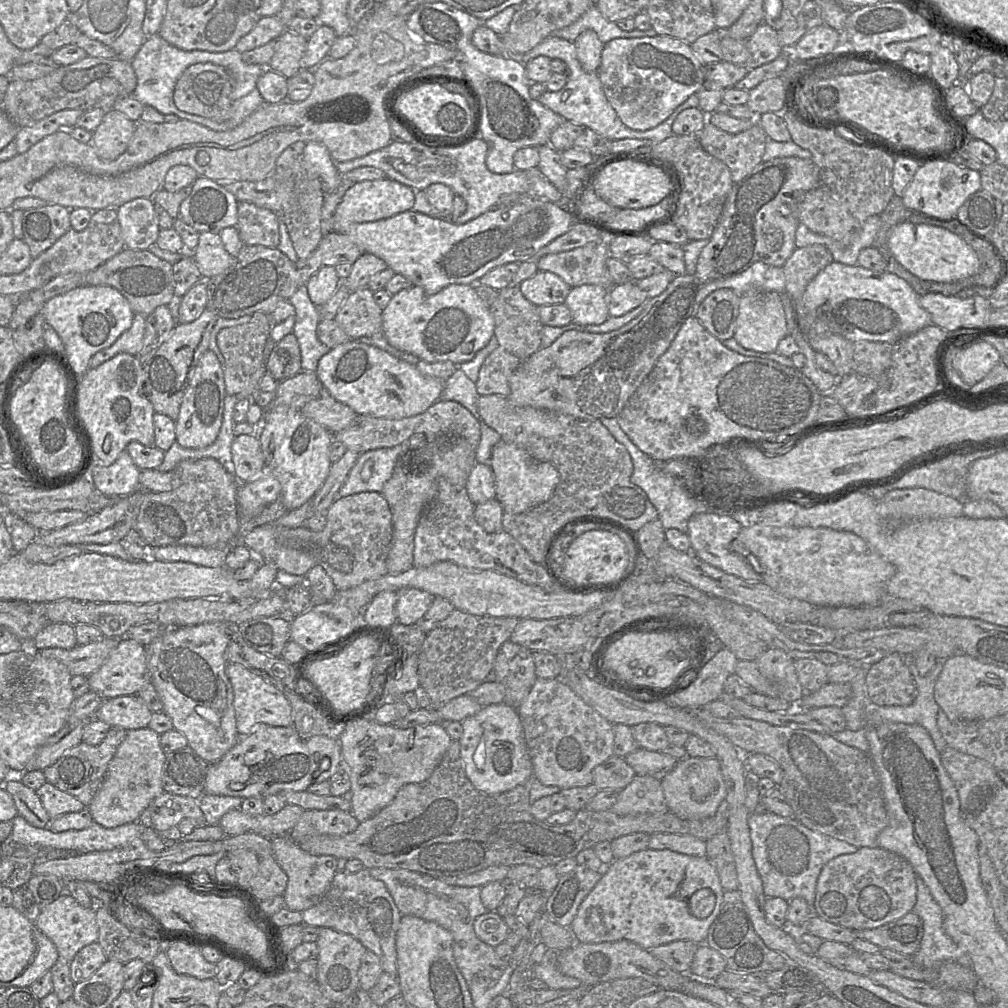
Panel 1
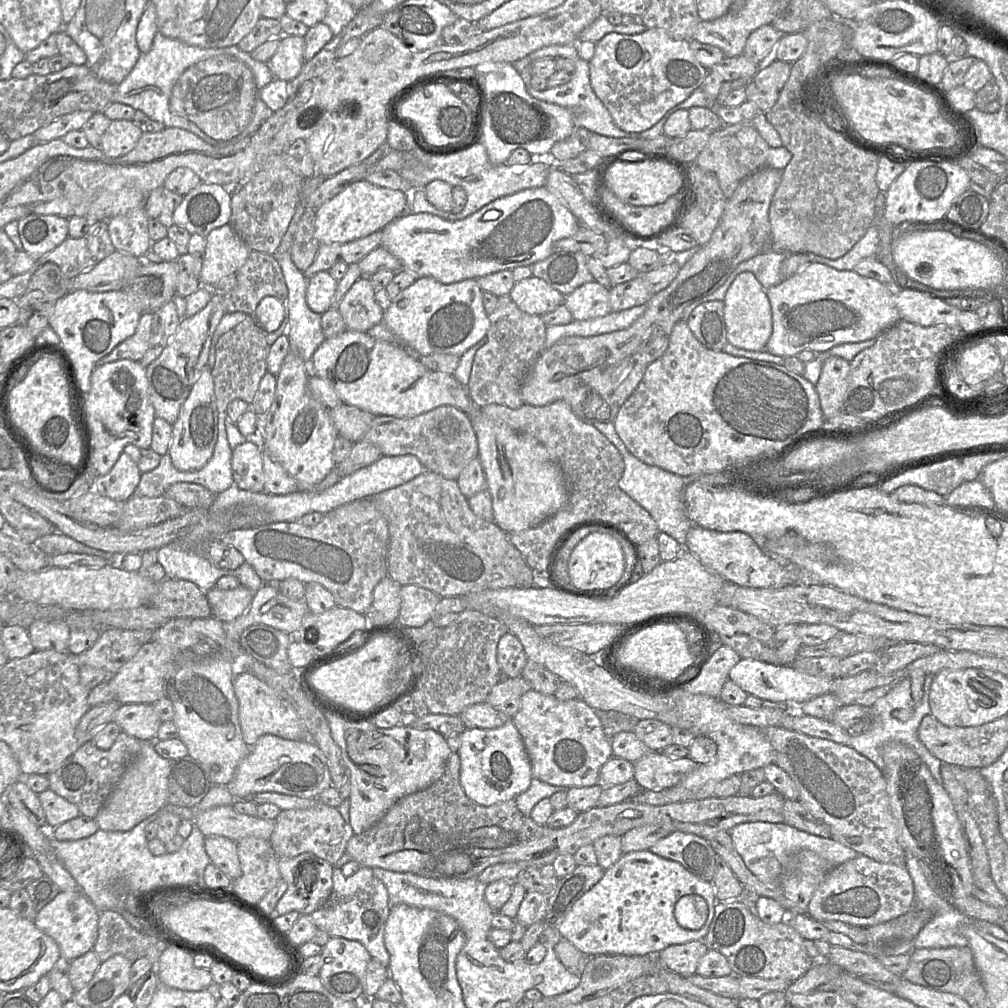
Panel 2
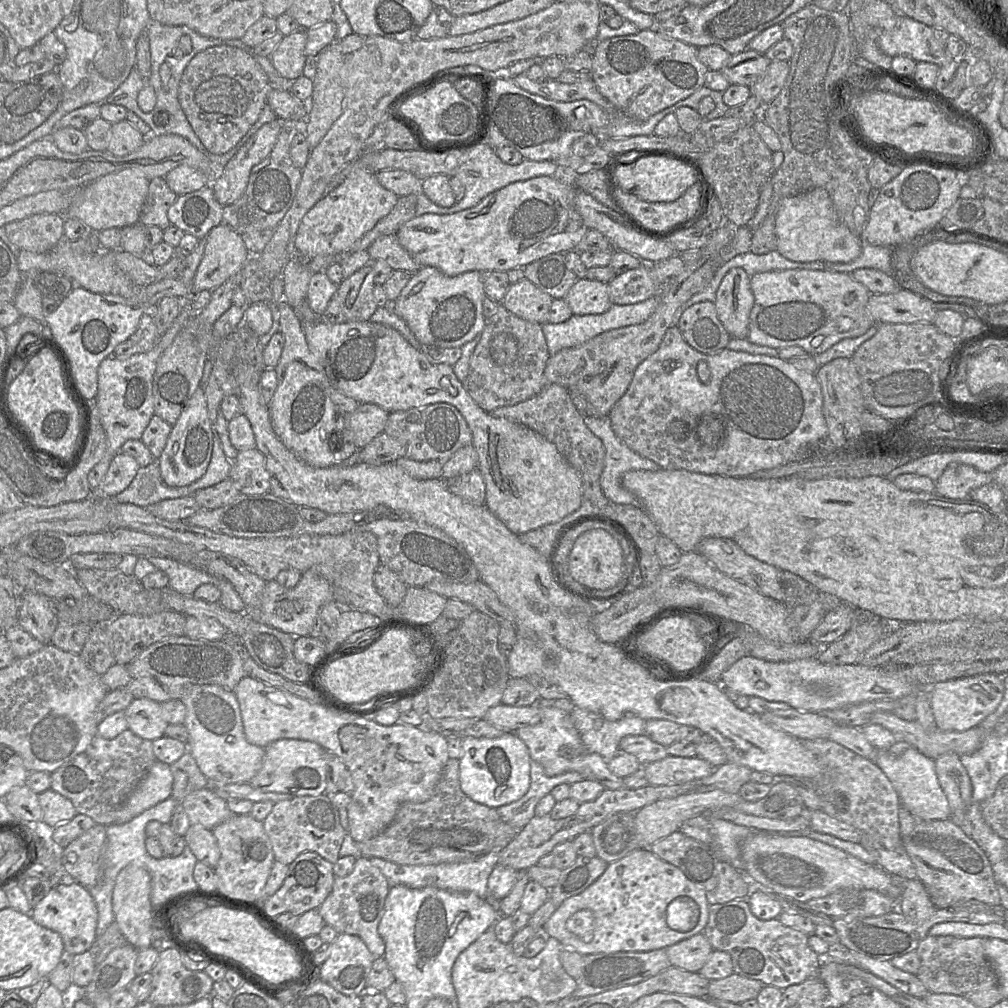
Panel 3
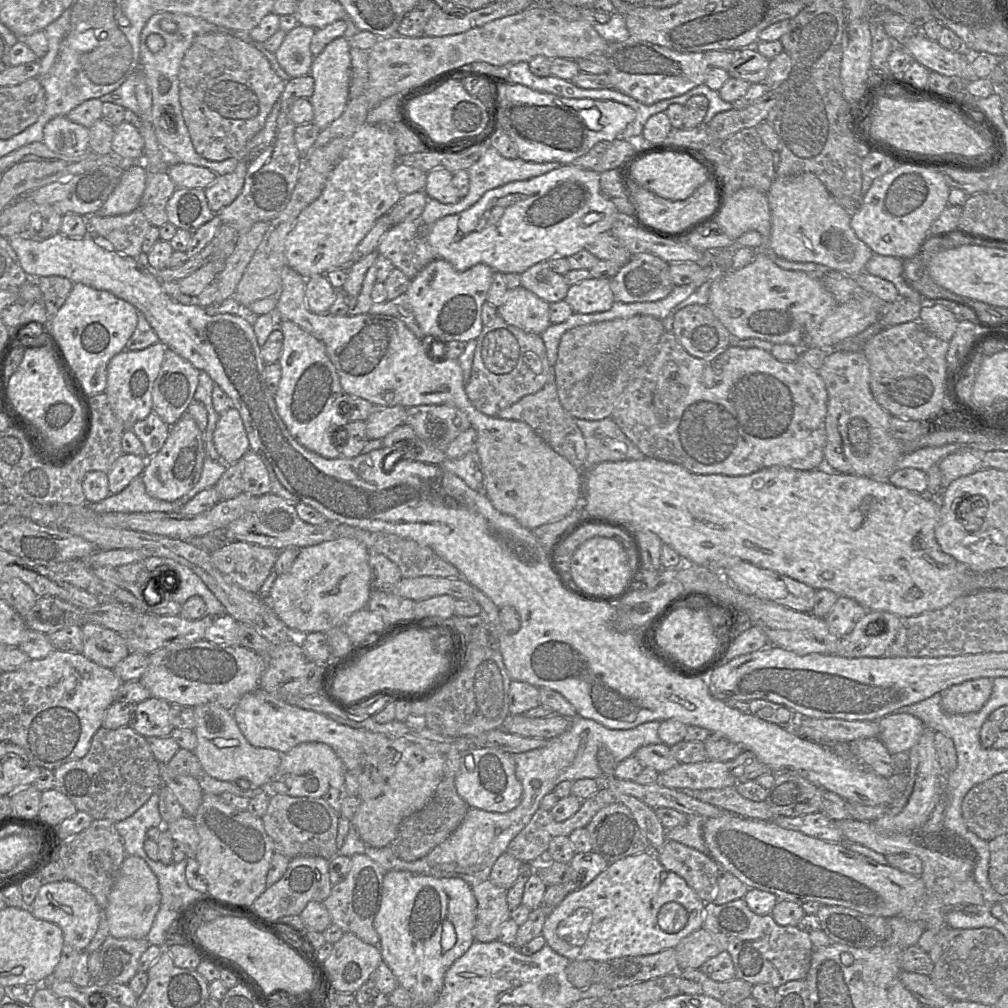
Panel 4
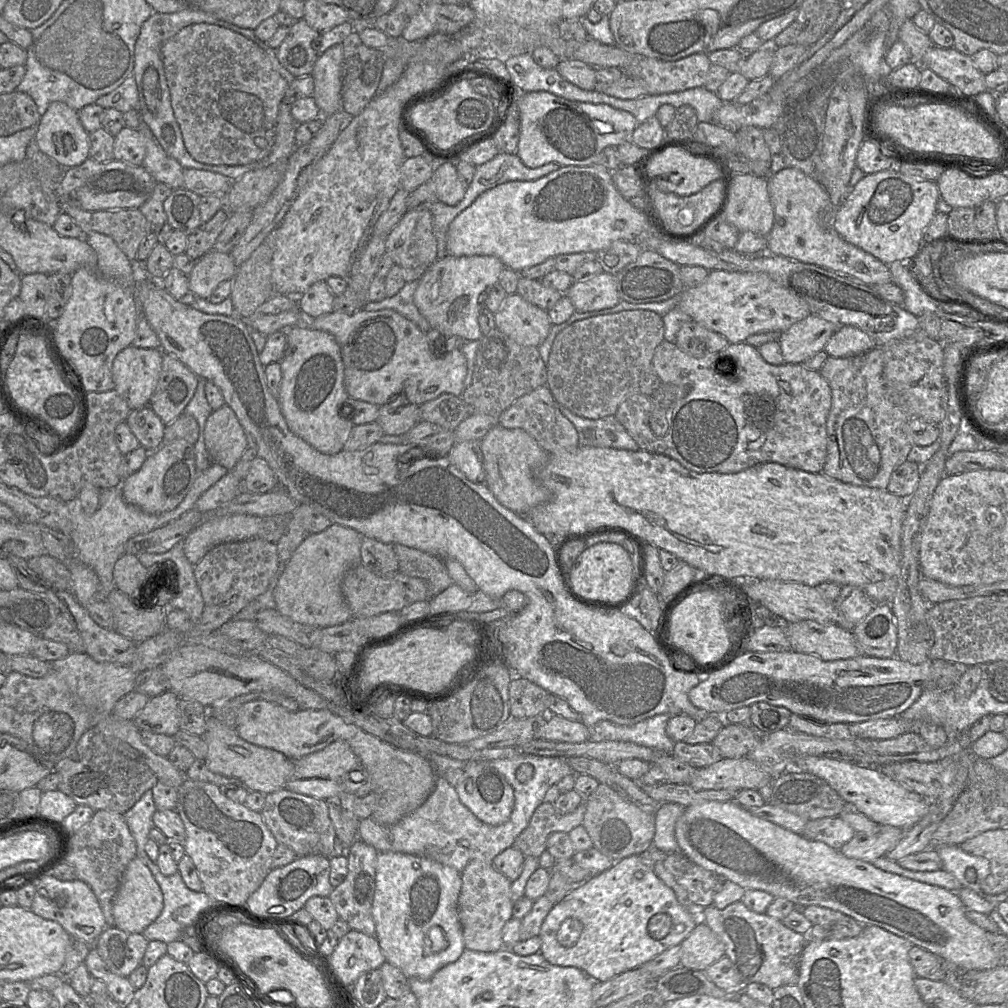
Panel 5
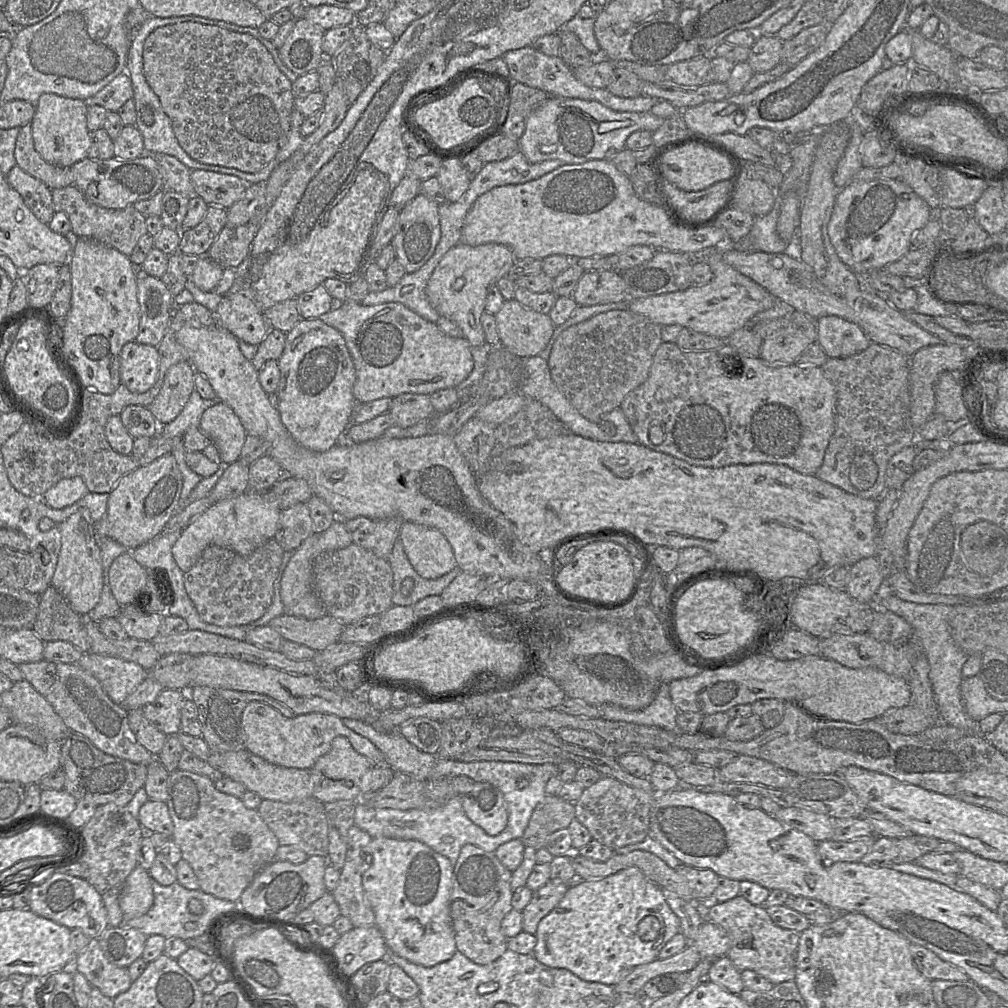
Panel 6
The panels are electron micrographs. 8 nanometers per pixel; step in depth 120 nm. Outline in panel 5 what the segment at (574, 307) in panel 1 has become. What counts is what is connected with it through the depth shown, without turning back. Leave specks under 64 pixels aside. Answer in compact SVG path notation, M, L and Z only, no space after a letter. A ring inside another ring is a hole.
M602 272L588 280L573 282L565 294L579 312L612 308L620 301L616 277L607 272Z

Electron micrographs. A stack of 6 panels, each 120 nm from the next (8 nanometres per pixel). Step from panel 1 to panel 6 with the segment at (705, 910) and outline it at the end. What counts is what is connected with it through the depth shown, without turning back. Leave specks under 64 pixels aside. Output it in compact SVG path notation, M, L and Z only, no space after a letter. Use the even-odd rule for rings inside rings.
M637 867L604 878L578 880L543 917L532 955L551 968L567 969L588 982L615 986L639 965L658 958L664 945L681 931L664 891Z

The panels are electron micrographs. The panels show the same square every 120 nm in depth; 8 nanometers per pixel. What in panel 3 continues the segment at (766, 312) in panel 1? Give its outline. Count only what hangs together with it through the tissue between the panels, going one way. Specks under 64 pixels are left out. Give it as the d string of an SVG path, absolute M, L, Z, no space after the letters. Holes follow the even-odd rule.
M740 267L732 268L722 279L714 302L717 315L731 337L746 339L749 316L754 305L751 276Z

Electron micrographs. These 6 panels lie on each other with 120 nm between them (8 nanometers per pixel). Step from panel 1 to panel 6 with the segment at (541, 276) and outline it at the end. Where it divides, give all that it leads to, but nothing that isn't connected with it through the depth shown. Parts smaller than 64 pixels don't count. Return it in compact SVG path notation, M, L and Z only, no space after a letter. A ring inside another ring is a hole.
M514 298L505 300L494 316L500 345L520 358L538 356L555 329L548 314L531 310Z

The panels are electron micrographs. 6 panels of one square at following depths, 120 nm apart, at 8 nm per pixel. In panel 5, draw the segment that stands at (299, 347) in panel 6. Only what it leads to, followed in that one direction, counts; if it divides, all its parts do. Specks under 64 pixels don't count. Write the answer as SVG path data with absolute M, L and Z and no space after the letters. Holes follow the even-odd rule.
M293 326L286 331L287 347L280 361L281 382L278 392L278 402L281 413L288 428L298 437L307 442L315 450L328 455L339 453L343 450L351 428L353 409L344 417L340 410L347 404L349 395L344 387L344 365L340 348L334 337L324 331L306 326Z

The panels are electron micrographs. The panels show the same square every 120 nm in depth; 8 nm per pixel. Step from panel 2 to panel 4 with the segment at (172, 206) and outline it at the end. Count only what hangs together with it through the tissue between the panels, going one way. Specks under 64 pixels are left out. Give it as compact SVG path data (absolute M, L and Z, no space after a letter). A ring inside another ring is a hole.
M148 171L138 209L152 226L161 227L168 222L166 204L176 189L167 172Z

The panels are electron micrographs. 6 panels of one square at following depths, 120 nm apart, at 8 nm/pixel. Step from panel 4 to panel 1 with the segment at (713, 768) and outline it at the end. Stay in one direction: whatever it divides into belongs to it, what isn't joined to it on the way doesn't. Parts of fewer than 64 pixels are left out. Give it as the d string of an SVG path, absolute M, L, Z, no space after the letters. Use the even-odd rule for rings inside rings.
M638 748L624 757L626 763L638 776L651 776L662 780L677 764L677 759L662 752L649 751Z

